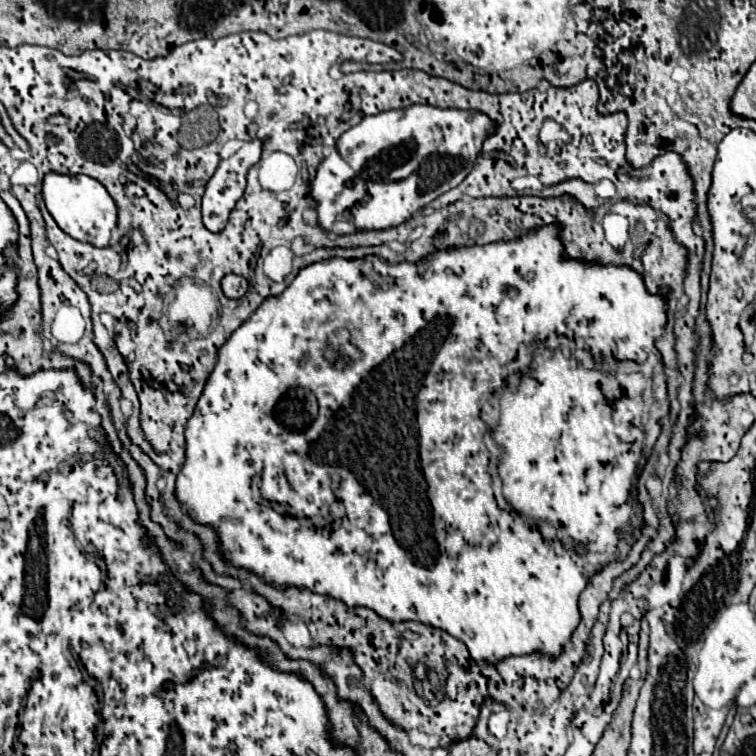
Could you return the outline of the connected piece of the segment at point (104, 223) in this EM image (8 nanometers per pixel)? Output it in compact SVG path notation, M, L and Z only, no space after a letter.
M50 172L44 176L42 196L48 212L68 236L80 242L88 242L96 248L106 248L110 244L110 234L118 222L116 204L108 190L98 180L83 174L62 175Z

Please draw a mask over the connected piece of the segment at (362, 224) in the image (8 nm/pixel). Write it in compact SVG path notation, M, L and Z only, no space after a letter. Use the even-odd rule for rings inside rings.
M412 104L408 108L400 108L400 110L388 110L388 112L380 112L380 114L374 114L374 116L366 116L360 124L352 126L348 132L344 132L340 138L338 138L338 144L344 146L344 156L342 152L338 150L332 150L324 160L322 164L318 166L318 172L316 172L316 178L312 180L312 198L316 198L318 202L318 224L328 230L328 232L334 232L334 234L352 234L356 230L382 230L382 228L392 228L392 226L398 226L402 222L406 222L414 212L418 212L420 208L424 208L426 204L430 204L432 200L436 200L438 196L442 196L444 192L456 188L468 174L470 170L474 168L476 164L476 154L480 154L482 150L482 142L496 132L496 124L494 120L490 120L484 112L470 112L470 110L458 110L458 108L434 108L434 106L424 106L424 104ZM392 170L414 170L410 176L406 178L398 178L398 180L390 180L388 178L388 172Z

